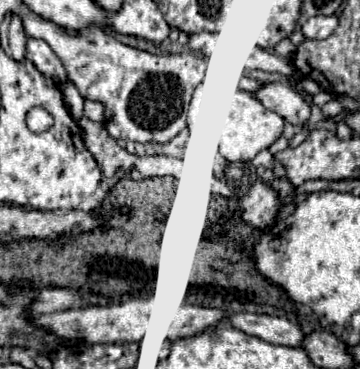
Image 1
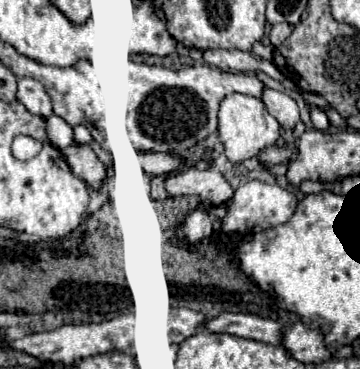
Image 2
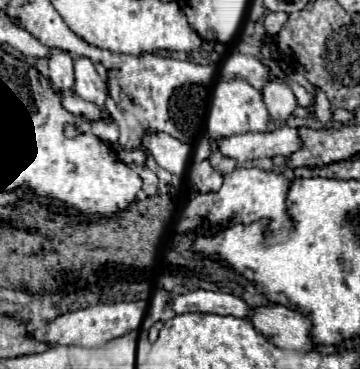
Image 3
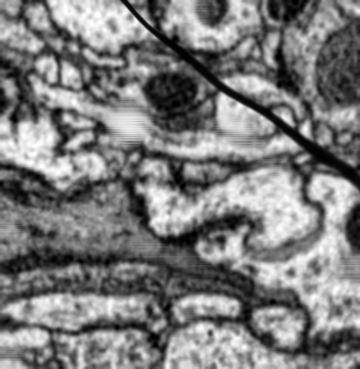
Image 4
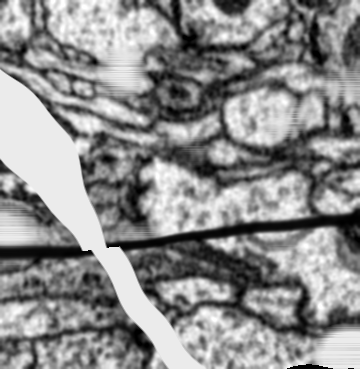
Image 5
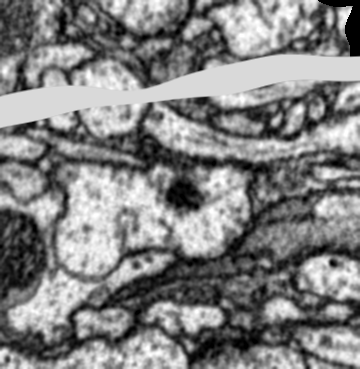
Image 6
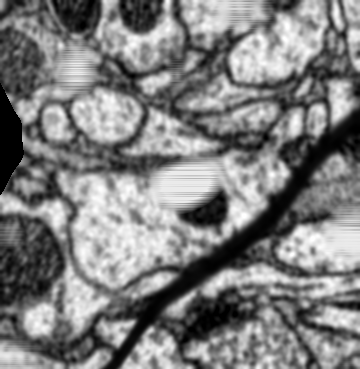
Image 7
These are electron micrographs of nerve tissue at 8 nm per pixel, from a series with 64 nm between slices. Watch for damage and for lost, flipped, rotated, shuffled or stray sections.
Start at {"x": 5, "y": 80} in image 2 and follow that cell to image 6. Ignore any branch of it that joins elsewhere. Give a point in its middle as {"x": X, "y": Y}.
{"x": 315, "y": 111}

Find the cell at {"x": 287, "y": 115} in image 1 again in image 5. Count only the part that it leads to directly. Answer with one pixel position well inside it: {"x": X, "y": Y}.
{"x": 312, "y": 112}

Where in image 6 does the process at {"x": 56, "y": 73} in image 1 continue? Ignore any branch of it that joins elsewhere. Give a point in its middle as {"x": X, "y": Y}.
{"x": 293, "y": 121}

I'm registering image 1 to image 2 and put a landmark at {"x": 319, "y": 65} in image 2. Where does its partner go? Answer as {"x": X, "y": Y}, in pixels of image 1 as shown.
{"x": 349, "y": 66}

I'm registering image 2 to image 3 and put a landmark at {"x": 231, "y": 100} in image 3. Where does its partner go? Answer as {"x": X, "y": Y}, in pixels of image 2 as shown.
{"x": 248, "y": 113}

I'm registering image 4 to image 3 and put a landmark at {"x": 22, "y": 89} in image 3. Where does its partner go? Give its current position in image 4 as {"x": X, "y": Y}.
{"x": 4, "y": 80}

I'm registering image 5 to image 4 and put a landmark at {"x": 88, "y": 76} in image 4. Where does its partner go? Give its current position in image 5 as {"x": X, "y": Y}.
{"x": 98, "y": 81}

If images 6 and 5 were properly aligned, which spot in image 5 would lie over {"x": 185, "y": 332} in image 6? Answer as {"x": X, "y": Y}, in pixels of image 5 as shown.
{"x": 176, "y": 307}

